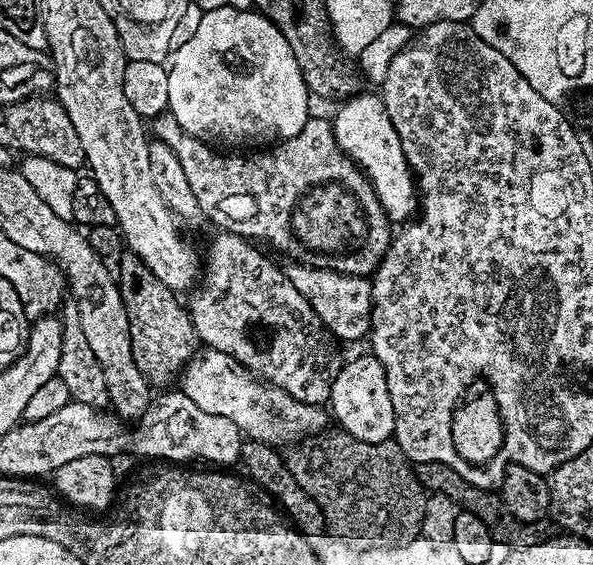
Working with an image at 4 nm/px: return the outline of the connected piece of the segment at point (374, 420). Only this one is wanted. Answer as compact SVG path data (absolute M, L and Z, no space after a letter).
M365 352L359 358L347 361L342 369L338 371L336 380L332 384L332 392L328 403L329 413L332 415L339 427L351 434L356 440L364 440L368 444L380 444L391 441L394 433L394 413L392 412L392 396L388 394L388 380L380 360L376 360L373 353Z

